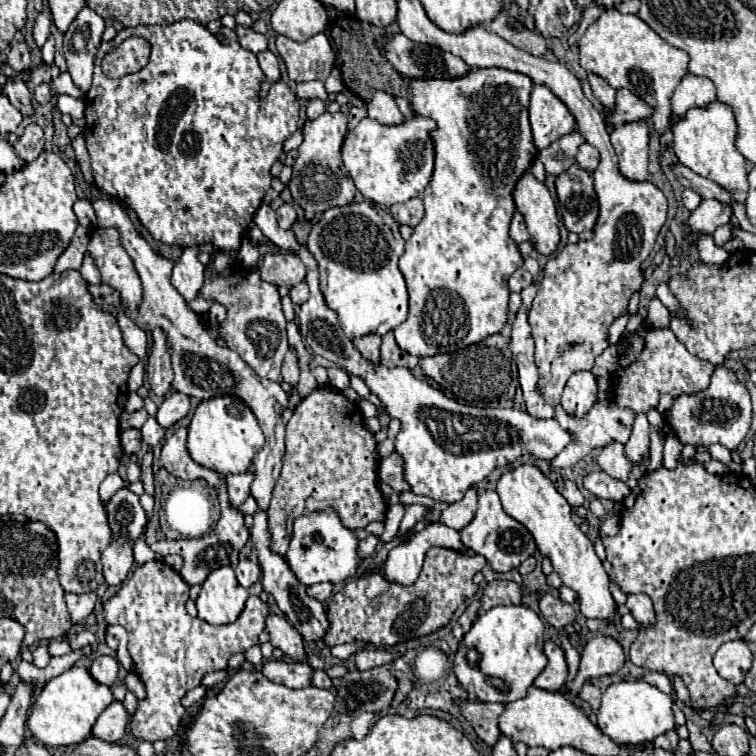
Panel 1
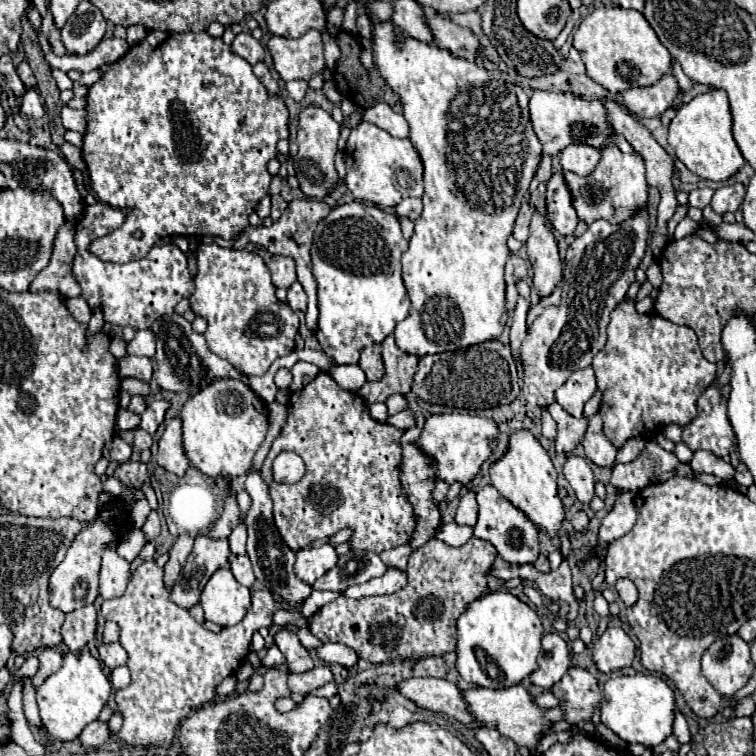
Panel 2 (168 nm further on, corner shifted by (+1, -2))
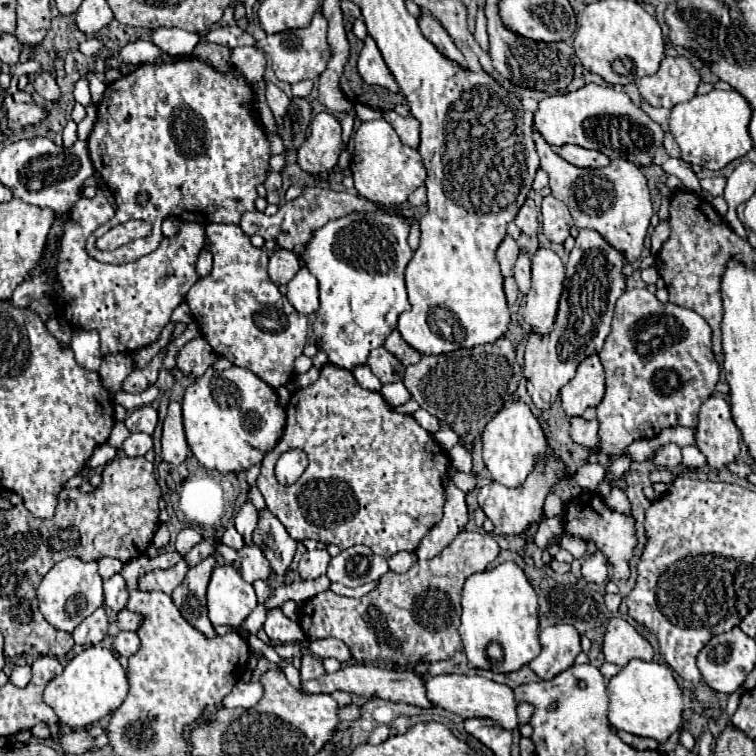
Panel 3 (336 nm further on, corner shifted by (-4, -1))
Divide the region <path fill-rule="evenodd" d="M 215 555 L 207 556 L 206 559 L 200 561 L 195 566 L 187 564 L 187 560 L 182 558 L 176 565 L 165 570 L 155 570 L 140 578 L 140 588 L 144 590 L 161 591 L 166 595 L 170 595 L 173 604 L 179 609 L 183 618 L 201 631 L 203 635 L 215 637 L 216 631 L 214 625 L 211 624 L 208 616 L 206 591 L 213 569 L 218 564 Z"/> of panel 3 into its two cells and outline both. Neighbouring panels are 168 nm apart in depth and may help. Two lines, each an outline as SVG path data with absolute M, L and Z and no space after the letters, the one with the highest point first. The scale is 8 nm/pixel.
M210 555L197 565L190 566L181 585L177 586L170 595L183 618L208 637L215 637L216 631L209 620L206 591L213 569L218 562L215 555Z
M182 558L176 565L165 570L155 570L140 578L140 588L144 590L161 591L171 595L177 586L181 585L183 578L189 572L190 565Z

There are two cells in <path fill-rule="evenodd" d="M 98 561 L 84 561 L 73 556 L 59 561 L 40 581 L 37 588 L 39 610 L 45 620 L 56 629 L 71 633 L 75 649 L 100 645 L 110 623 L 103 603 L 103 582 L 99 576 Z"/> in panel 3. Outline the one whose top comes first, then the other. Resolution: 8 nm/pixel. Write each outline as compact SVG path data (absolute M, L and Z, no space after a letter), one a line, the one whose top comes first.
M78 556L65 558L54 565L40 581L36 595L39 610L41 610L45 620L56 629L71 633L85 617L91 615L99 607L104 606L104 580L99 576L97 562L94 560L84 561Z
M99 607L91 615L85 617L73 632L71 636L74 639L75 649L84 649L91 646L100 645L103 637L107 634L110 623L105 612L105 607Z

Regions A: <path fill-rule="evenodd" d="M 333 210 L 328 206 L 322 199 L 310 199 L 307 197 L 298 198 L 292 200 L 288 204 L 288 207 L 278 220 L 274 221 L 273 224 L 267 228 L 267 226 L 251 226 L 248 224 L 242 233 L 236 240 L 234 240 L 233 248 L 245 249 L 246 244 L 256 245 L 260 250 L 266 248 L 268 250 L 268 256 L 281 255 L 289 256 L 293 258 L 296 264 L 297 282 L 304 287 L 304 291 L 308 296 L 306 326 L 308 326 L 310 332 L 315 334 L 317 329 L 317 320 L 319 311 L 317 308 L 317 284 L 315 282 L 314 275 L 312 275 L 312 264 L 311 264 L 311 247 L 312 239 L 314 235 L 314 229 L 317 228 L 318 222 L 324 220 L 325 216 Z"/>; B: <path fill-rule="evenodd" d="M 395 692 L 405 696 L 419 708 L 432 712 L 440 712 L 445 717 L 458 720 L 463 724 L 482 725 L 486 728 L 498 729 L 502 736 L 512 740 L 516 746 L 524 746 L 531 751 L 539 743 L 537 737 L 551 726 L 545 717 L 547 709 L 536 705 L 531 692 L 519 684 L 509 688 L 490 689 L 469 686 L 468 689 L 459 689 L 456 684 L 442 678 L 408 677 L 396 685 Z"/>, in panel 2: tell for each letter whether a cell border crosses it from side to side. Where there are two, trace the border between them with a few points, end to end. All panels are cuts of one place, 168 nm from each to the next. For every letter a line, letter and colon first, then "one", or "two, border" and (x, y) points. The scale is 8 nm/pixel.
A: one
B: two, border (461, 689), (460, 693), (465, 709), (473, 717), (475, 723)

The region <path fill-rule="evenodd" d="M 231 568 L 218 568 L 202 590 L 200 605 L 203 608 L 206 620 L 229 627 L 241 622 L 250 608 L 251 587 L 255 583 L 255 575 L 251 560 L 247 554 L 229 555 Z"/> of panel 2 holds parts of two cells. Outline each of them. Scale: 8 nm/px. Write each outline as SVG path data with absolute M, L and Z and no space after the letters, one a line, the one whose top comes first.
M247 554L244 555L229 555L229 563L231 565L233 576L236 577L242 586L249 589L255 583L255 575L251 560Z
M218 568L200 596L206 620L222 627L238 624L250 608L251 591L236 581L231 568Z

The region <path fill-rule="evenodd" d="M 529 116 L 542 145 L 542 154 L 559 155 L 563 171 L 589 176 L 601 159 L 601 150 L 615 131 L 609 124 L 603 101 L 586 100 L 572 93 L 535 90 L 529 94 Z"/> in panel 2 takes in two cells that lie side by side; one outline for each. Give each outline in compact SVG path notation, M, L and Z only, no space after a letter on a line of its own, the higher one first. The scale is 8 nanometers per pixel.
M535 90L529 94L529 116L534 132L542 145L542 154L554 156L567 146L587 144L604 150L615 131L609 124L603 101L586 100L572 93Z
M575 144L564 148L559 159L563 171L575 172L578 176L589 176L600 162L601 156L601 150L587 144Z

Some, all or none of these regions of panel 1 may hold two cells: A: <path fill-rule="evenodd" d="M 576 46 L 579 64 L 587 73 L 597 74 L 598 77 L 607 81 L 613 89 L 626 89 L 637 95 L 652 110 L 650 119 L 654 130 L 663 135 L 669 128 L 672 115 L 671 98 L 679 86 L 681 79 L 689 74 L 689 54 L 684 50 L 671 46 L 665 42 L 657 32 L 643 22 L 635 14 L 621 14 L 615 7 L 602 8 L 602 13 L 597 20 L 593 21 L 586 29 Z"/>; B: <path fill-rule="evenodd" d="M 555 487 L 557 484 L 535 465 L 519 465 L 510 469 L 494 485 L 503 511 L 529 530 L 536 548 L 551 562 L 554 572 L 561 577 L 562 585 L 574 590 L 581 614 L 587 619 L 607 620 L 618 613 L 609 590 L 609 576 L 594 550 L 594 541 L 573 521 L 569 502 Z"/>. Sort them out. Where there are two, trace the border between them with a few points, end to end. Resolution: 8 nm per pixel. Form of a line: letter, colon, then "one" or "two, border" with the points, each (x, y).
A: one
B: one

